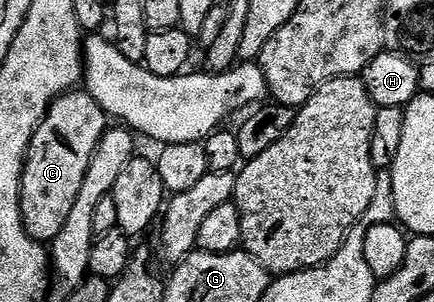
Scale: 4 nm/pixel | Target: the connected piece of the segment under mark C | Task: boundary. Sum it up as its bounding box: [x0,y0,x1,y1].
[19,88,108,244]

